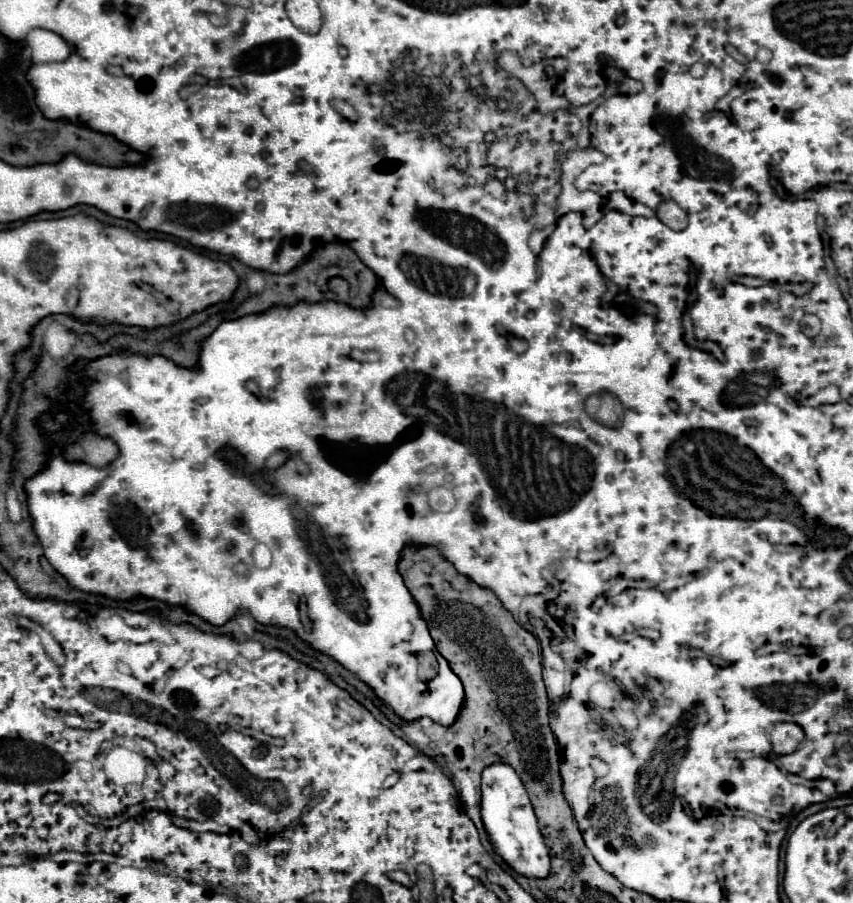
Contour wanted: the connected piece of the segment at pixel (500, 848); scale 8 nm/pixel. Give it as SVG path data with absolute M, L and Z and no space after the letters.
M494 763L482 773L482 821L488 831L496 853L516 871L526 877L546 877L550 873L548 847L538 829L534 809L530 805L528 793L516 775L516 771L506 763Z

